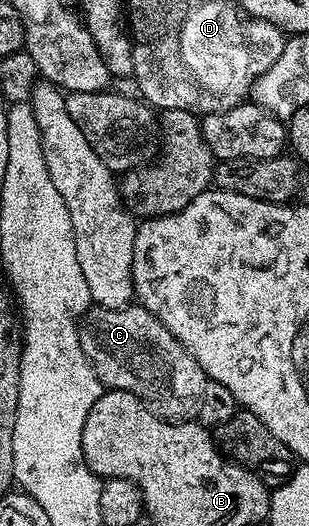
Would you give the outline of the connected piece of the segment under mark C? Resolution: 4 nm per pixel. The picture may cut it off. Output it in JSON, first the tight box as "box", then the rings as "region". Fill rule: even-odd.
{"box":[78,303,208,423],"region":[[[131,303],[123,309],[91,308],[81,322],[78,334],[84,355],[107,390],[119,389],[136,395],[157,417],[171,423],[197,418],[200,395],[204,395],[204,383],[208,380],[206,373],[193,355],[176,340],[172,331],[168,331],[168,327],[164,327],[164,323],[160,323],[160,319],[156,319],[156,315],[142,305]]]}

